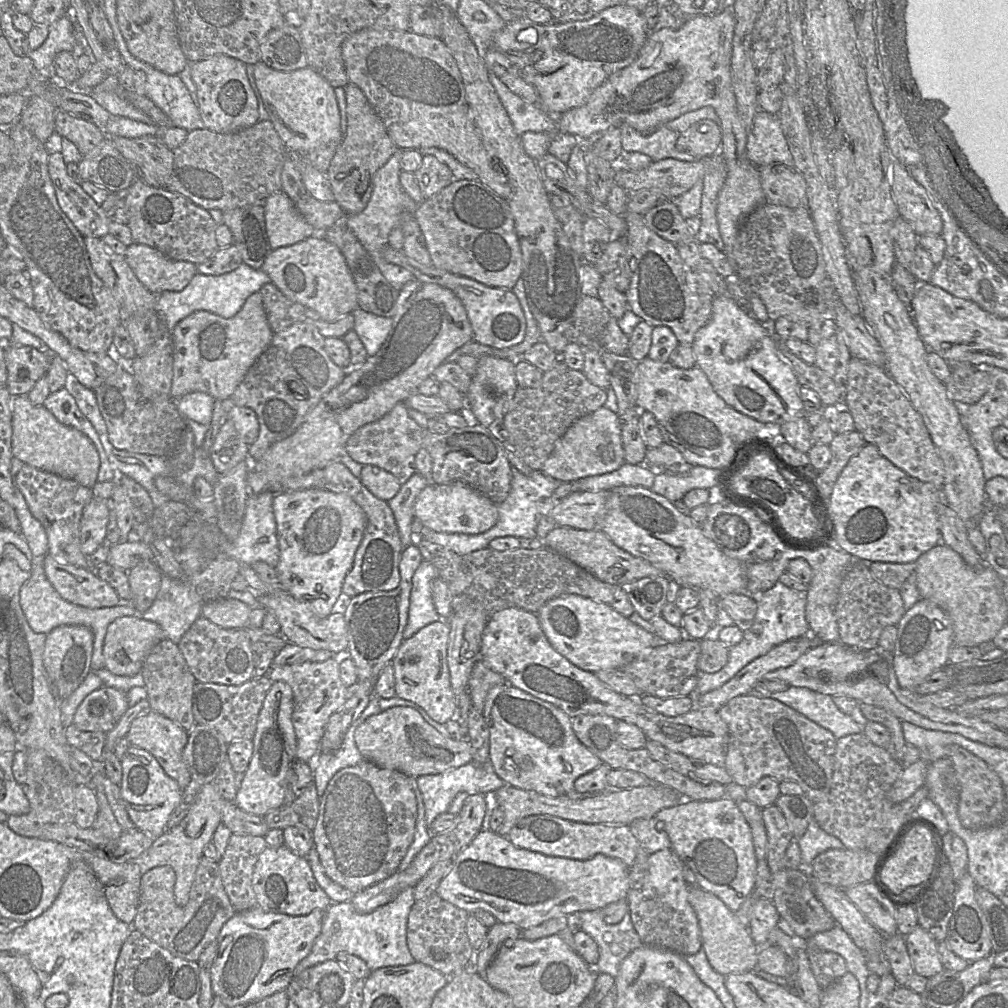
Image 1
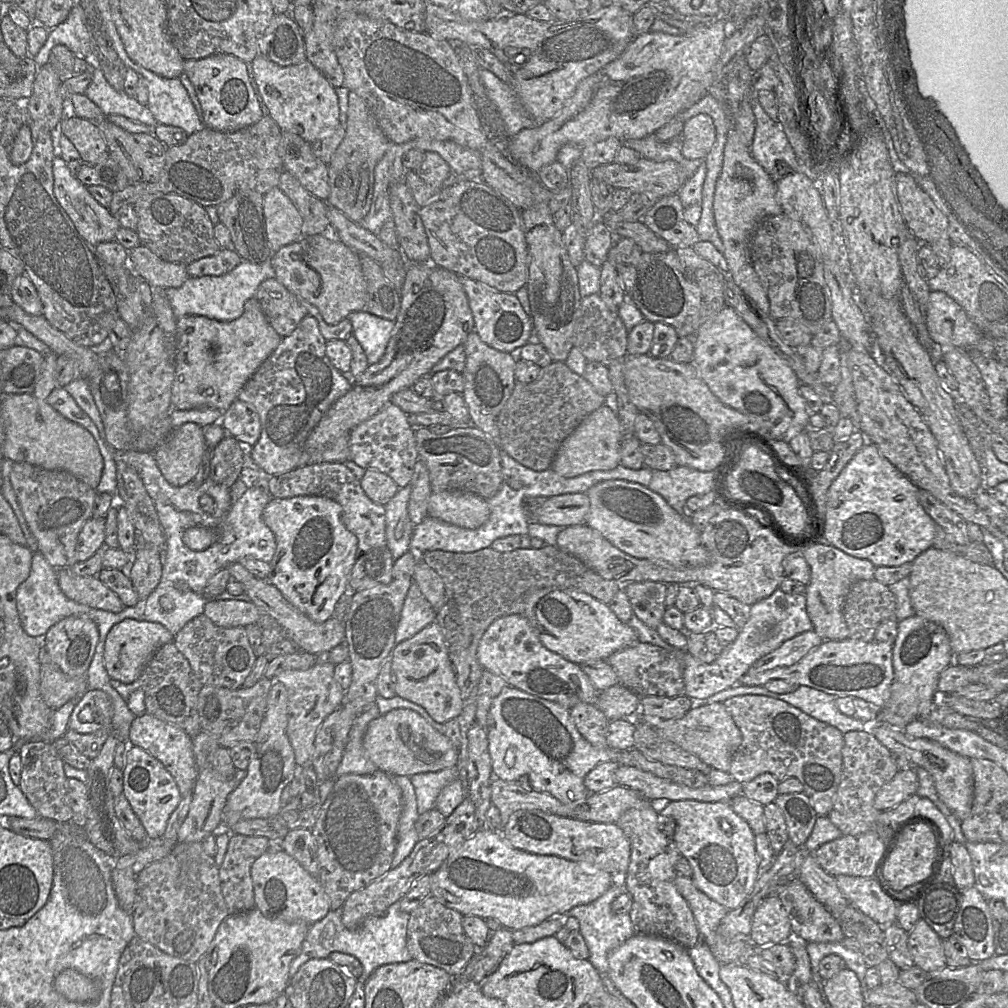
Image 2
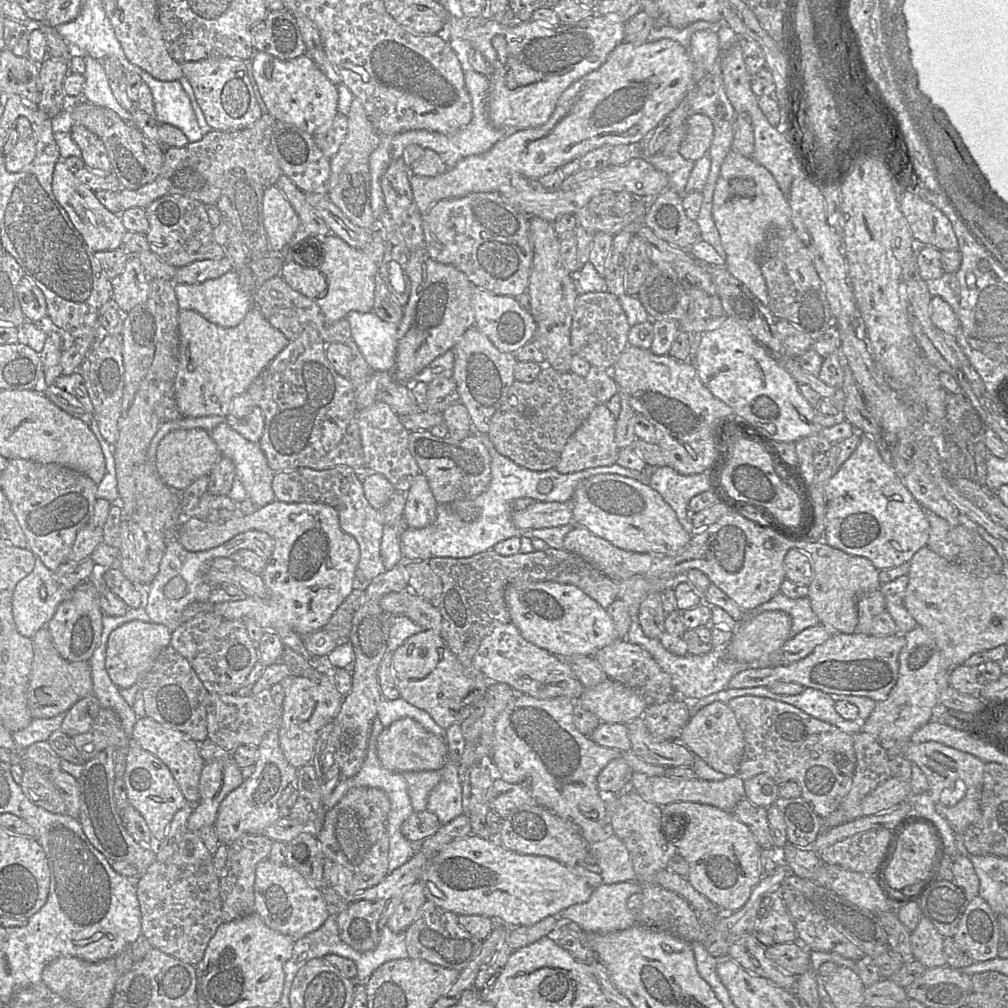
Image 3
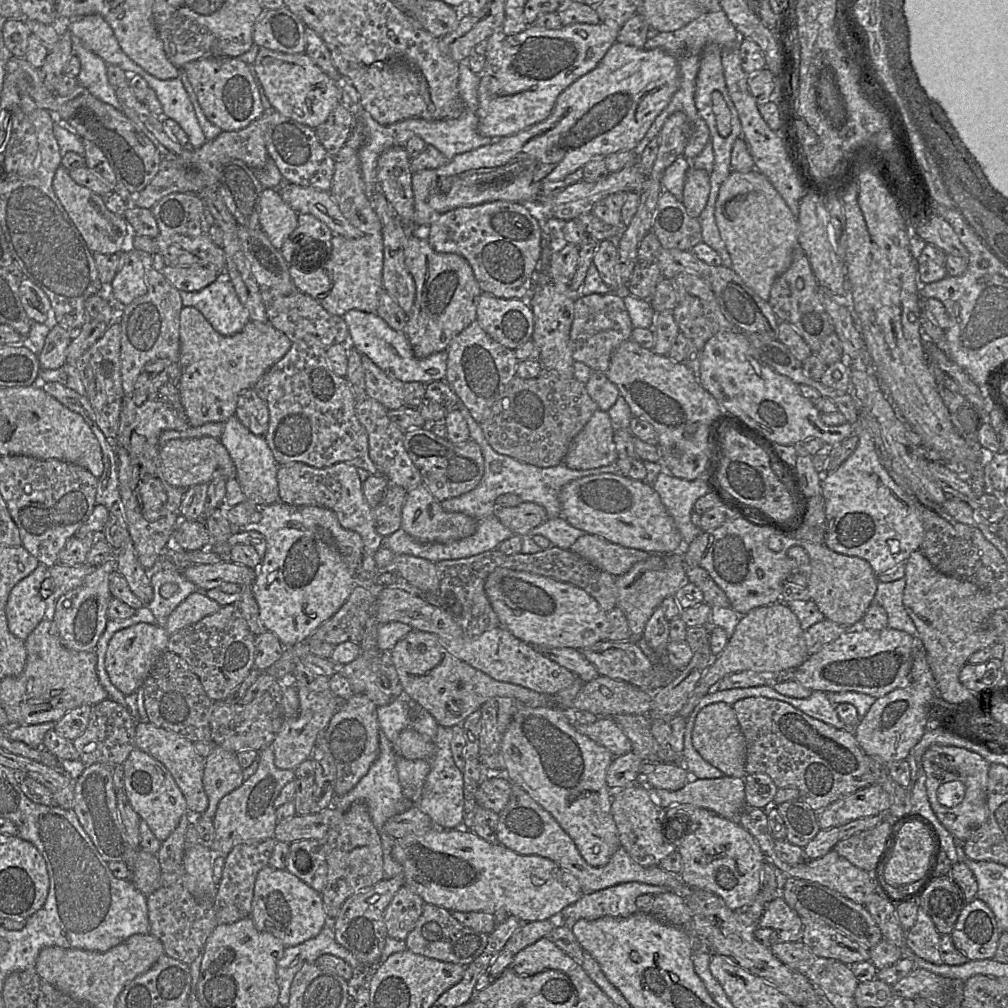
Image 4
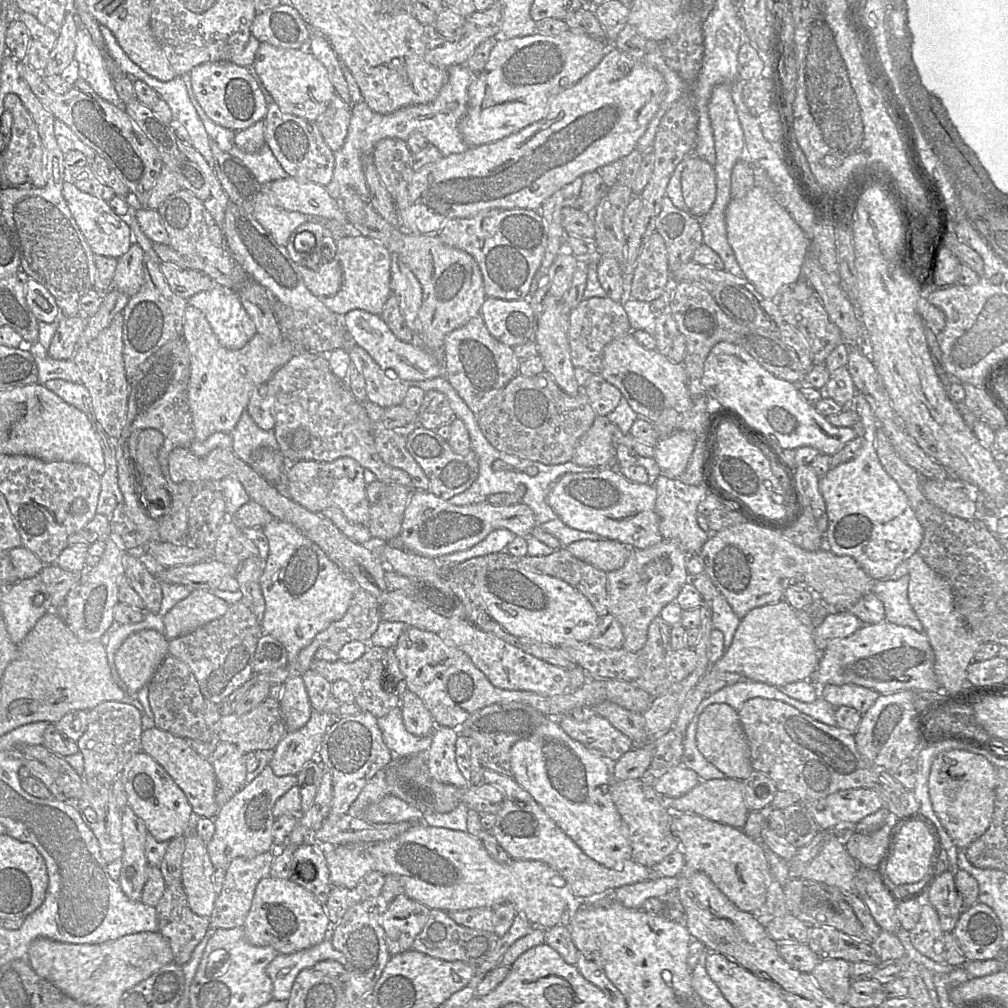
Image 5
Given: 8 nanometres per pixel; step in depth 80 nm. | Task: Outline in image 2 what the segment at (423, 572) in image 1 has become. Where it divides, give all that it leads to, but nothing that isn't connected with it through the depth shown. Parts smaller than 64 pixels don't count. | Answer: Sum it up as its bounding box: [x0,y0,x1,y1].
[396,582,436,644]

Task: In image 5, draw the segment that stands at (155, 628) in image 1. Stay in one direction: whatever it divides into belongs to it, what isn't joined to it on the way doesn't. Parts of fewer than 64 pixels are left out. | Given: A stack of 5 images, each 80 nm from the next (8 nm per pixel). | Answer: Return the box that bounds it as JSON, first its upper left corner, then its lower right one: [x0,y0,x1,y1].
[115,629,169,696]

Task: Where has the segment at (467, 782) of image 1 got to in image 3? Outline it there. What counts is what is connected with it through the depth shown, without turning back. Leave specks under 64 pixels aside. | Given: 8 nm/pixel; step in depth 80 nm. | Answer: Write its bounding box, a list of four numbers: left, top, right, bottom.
[404,769,441,812]

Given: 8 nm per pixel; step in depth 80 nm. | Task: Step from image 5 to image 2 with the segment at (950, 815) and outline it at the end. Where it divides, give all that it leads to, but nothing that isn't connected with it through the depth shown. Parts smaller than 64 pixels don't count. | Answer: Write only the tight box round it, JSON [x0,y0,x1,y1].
[869,723,974,821]

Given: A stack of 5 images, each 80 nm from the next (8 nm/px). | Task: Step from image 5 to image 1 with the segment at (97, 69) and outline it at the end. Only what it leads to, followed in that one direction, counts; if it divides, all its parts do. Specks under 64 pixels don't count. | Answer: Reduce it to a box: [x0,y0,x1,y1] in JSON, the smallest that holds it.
[89,76,153,125]

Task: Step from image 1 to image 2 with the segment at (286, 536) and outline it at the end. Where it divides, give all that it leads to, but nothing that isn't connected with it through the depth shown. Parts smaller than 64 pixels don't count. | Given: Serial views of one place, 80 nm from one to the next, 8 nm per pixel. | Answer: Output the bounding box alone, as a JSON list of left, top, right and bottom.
[262,496,358,623]

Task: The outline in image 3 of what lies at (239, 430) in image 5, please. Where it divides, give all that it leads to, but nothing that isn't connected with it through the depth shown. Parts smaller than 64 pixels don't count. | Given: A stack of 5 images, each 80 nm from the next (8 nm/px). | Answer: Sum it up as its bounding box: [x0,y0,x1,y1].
[209,422,276,507]

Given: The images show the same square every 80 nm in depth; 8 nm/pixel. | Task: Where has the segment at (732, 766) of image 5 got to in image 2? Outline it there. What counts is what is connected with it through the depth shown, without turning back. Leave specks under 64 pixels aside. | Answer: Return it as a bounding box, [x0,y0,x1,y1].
[637,703,742,772]

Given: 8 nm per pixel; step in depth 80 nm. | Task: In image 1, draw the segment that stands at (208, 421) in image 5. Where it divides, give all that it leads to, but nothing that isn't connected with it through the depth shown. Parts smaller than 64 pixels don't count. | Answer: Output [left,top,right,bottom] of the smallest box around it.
[171,294,274,400]

